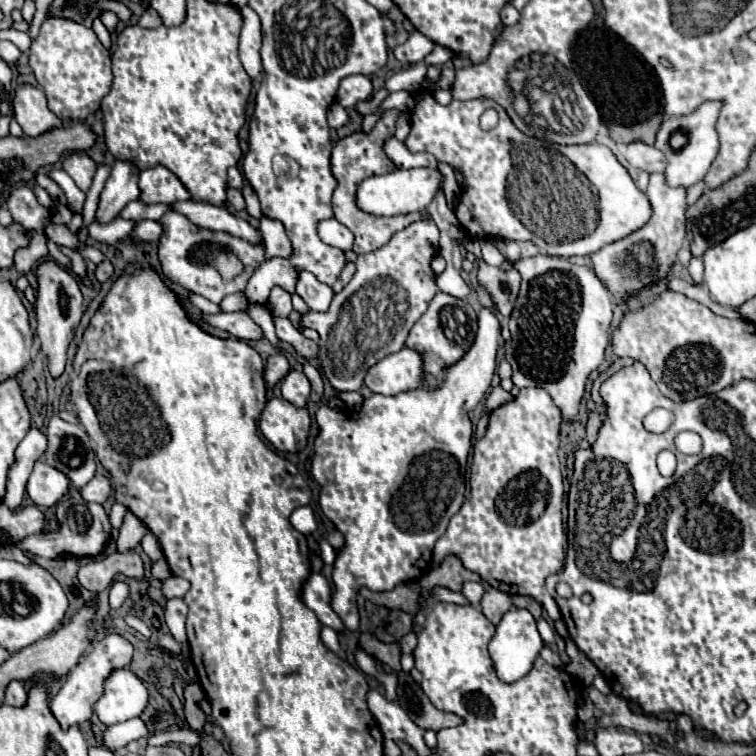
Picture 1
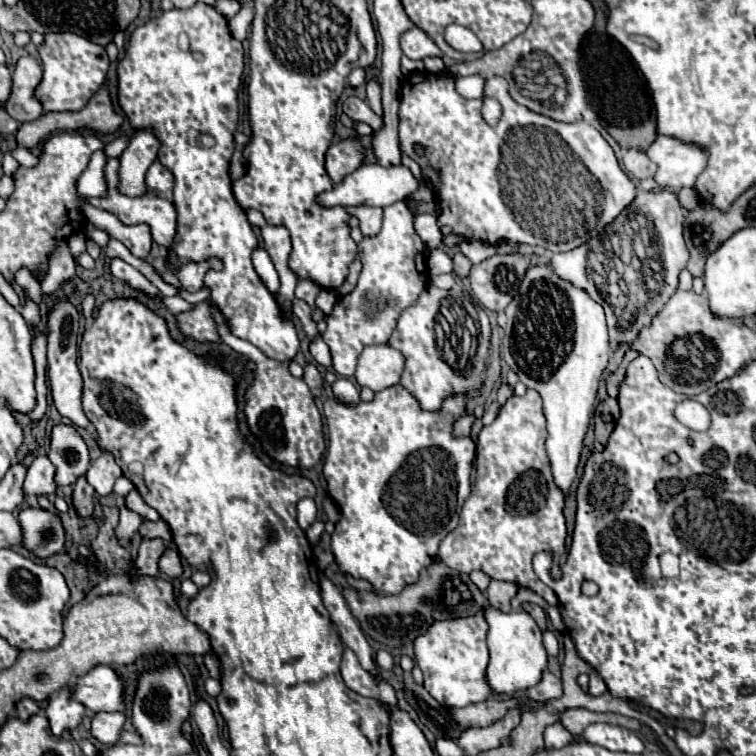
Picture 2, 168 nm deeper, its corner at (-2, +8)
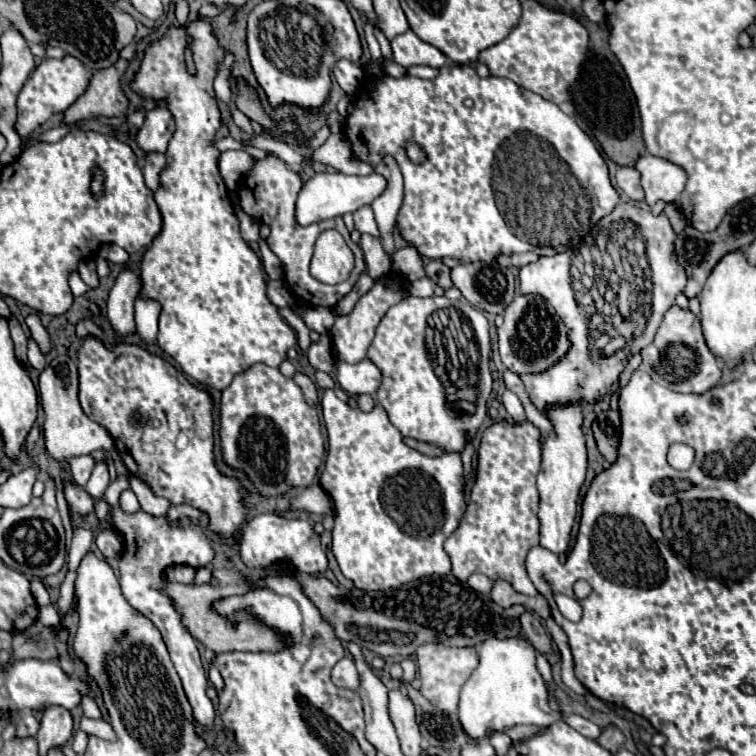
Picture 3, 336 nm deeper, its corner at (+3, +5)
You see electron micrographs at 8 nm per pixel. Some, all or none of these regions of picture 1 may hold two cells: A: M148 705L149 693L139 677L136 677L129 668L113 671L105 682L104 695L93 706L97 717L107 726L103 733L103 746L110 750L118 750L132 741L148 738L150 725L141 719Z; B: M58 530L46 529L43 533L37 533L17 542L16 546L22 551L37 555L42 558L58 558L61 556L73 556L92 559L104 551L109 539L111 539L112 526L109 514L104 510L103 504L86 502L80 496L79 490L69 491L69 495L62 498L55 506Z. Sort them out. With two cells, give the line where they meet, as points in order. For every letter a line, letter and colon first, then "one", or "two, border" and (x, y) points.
A: two, border (140, 716), (133, 716), (107, 726)
B: one

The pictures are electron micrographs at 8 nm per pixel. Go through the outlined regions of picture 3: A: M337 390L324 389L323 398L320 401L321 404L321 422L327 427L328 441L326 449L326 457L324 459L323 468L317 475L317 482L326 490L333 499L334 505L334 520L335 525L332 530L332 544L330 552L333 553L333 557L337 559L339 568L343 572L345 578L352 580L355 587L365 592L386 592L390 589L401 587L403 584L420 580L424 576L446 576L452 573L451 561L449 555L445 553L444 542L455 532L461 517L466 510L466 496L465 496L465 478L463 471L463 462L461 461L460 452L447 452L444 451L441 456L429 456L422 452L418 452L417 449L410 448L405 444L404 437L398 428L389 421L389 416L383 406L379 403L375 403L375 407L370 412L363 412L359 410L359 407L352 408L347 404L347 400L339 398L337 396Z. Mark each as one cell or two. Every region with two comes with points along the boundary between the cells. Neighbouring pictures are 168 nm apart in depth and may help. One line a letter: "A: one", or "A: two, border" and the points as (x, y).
A: one

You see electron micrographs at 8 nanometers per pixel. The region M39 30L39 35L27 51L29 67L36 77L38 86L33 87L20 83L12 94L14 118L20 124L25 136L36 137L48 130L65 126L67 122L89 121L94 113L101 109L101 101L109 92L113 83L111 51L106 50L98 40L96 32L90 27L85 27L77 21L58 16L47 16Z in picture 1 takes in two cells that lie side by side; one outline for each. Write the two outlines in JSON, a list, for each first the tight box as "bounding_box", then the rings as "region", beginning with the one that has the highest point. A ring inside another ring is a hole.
[{"bounding_box":[27,15,112,123],"region":[[[48,15],[41,26],[27,54],[48,108],[65,123],[89,121],[101,109],[101,101],[112,87],[111,51],[102,46],[92,28],[77,21]]]},{"bounding_box":[11,83,66,136],"region":[[[20,83],[12,94],[11,103],[13,120],[20,124],[25,136],[40,136],[48,130],[58,129],[66,124],[50,111],[45,93],[39,86]]]}]

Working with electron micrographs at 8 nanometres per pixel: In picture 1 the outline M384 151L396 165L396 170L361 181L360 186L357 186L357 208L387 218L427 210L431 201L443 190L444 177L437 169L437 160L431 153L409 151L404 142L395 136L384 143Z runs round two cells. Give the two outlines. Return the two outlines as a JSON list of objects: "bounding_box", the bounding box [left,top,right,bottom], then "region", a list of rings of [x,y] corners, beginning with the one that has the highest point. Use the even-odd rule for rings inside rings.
[{"bounding_box":[384,136,437,168],"region":[[[395,136],[384,143],[384,151],[396,168],[437,168],[437,160],[431,153],[409,151],[404,142]]]},{"bounding_box":[356,168,444,218],"region":[[[396,168],[390,173],[373,175],[360,182],[356,193],[357,208],[387,218],[425,211],[439,191],[443,190],[443,184],[444,177],[437,168]]]}]

